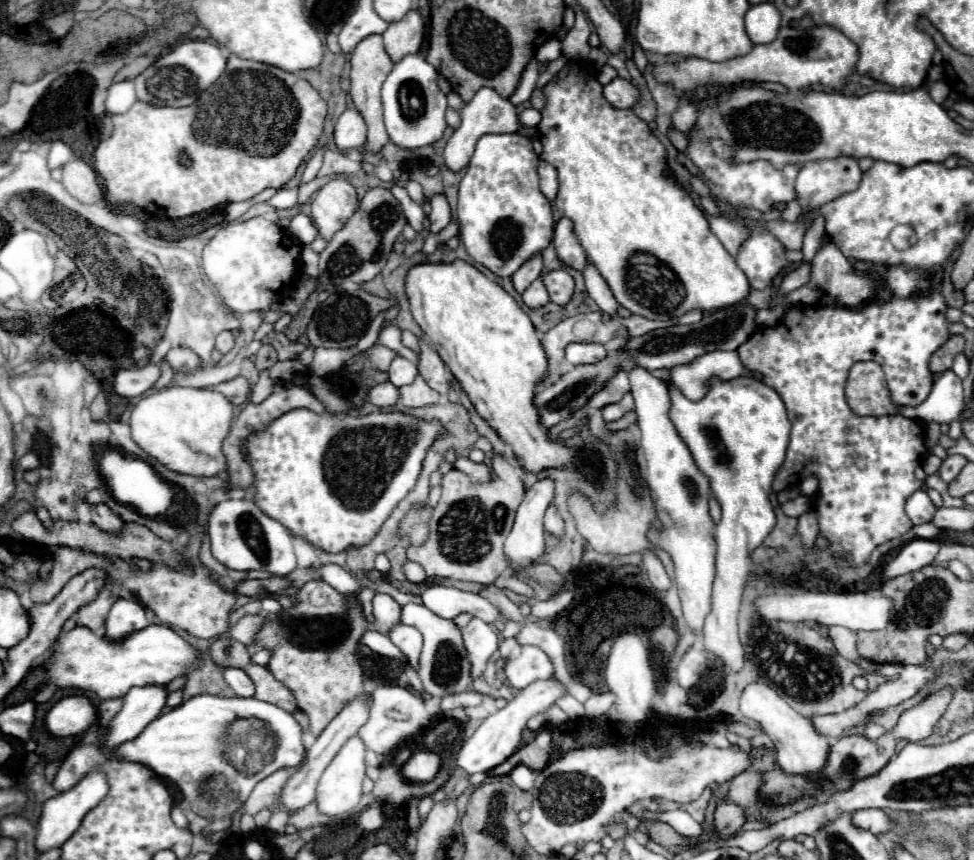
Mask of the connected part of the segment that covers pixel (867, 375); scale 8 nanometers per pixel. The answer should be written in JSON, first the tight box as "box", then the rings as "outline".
{"box":[846,361,900,416],"outline":[[[860,361],[850,369],[846,400],[852,411],[860,416],[874,416],[871,405],[880,405],[880,415],[896,415],[900,411],[900,407],[890,401],[882,367],[874,361]]]}

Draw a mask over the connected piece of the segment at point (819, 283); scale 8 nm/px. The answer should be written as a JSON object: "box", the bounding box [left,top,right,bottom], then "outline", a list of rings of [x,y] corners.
{"box":[808,243,876,307],"outline":[[[826,243],[812,259],[812,277],[810,277],[808,285],[822,289],[824,293],[832,295],[840,305],[846,305],[846,307],[862,305],[876,291],[876,283],[870,277],[854,277],[852,265],[848,263],[848,259],[842,255],[842,251],[834,243]]]}

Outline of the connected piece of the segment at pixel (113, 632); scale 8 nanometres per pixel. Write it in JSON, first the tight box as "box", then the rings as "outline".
{"box":[106,599,148,641],"outline":[[[118,599],[106,619],[106,637],[112,641],[122,641],[122,637],[130,637],[140,629],[148,627],[146,611],[140,603]]]}

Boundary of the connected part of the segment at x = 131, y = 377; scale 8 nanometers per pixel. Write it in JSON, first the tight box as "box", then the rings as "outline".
{"box":[114,365,160,397],"outline":[[[146,365],[142,369],[122,369],[114,377],[114,391],[120,397],[140,397],[160,377],[160,367]]]}

